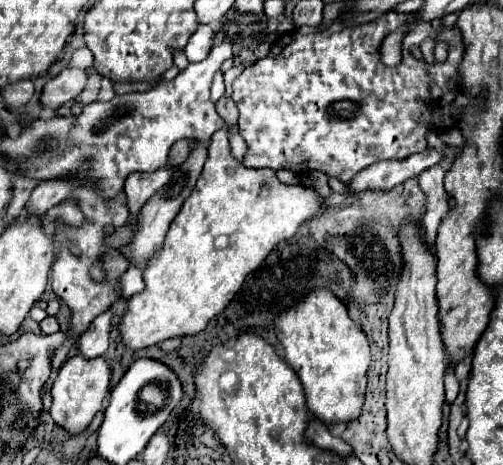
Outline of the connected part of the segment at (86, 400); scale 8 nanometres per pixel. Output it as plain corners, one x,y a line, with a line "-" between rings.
75,355
63,363
59,369
59,375
53,383
51,395
53,395
53,407
51,407
51,417
53,421
63,427
69,435
79,435
87,429
87,425
93,421
95,413
101,411
103,399
109,391
109,365
103,357
95,357
93,361
85,361
81,355

